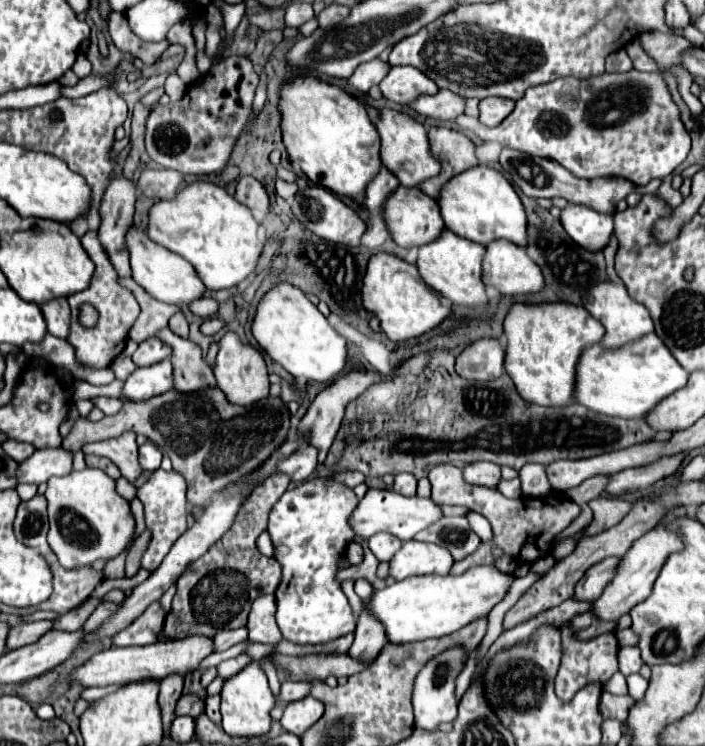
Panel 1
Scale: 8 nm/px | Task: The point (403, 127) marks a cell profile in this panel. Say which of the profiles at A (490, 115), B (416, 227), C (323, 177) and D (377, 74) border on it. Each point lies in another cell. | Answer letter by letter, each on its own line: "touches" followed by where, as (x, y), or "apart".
A: apart
B: touches (408, 186)
C: touches (379, 142)
D: apart

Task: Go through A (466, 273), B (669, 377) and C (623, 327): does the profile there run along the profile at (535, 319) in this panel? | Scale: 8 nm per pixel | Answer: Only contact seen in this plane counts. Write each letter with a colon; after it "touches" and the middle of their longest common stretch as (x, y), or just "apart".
A: apart
B: touches (576, 366)
C: touches (596, 319)

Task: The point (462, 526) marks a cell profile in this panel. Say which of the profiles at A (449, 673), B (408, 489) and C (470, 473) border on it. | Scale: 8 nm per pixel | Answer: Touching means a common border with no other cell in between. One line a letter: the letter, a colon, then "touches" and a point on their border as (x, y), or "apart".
A: apart
B: apart
C: apart

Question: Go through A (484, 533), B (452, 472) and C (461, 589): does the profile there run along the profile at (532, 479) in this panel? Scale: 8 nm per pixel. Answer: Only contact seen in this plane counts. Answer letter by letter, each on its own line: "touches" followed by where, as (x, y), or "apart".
A: apart
B: touches (537, 497)
C: apart

